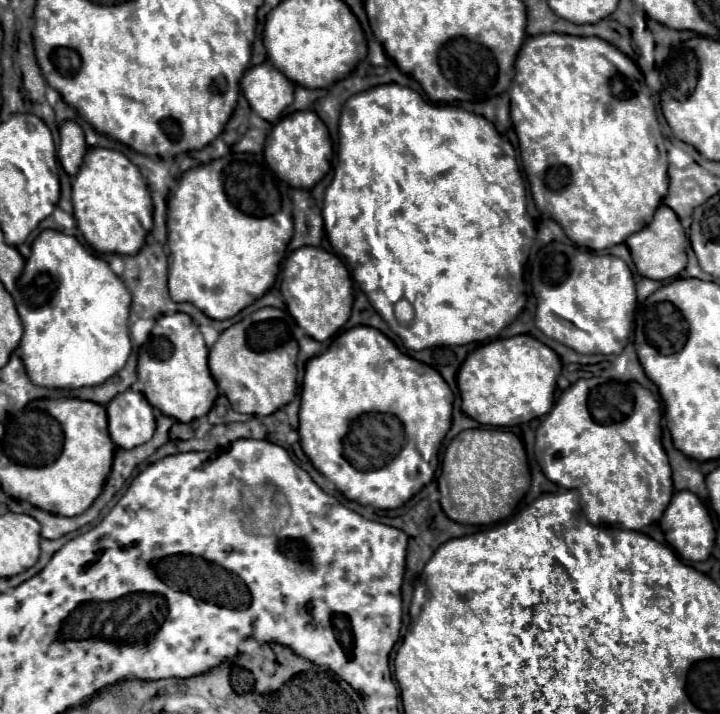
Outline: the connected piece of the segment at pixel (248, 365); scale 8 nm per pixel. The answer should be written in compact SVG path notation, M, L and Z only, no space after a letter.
M261 307L219 335L219 341L209 351L209 369L215 381L219 381L219 391L229 399L233 411L271 415L293 401L297 389L295 361L299 353L293 325L287 311Z

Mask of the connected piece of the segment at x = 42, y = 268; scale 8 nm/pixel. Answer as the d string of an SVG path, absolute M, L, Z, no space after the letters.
M45 229L31 245L31 257L27 259L17 287L17 313L25 329L19 343L19 353L31 383L53 389L93 387L105 383L119 369L123 369L131 353L131 339L127 329L131 293L99 255L85 249L75 237Z

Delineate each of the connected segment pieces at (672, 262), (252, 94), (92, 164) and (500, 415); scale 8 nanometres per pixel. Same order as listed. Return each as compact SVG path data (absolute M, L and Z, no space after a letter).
M659 205L653 221L647 227L643 227L641 231L633 233L627 239L627 245L629 245L629 251L631 251L633 263L643 277L657 279L657 281L671 279L671 277L677 277L687 265L687 253L685 253L687 235L685 235L683 225L675 217L675 211L667 209L667 205Z
M265 61L243 75L241 91L259 117L277 123L283 111L293 103L295 85Z
M91 147L73 179L73 215L85 241L99 253L135 255L153 226L150 192L139 169L119 151Z
M531 335L489 341L469 353L459 369L457 385L463 401L461 409L481 425L513 427L529 423L553 407L559 373L559 355Z

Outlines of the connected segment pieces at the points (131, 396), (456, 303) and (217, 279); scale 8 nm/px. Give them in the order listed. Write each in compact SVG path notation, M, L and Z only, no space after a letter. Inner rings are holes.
M127 389L107 405L109 435L121 449L133 449L147 443L155 433L153 407L141 391Z
M397 83L379 85L349 97L341 111L338 136L338 163L335 167L335 177L325 191L325 203L323 203L325 231L335 253L345 261L353 279L365 291L375 311L387 321L391 331L397 333L403 345L411 351L421 351L437 345L467 345L473 341L495 339L501 333L501 329L505 329L515 321L515 317L526 304L523 266L537 232L526 210L525 181L515 159L515 149L507 141L507 137L497 133L493 123L489 123L481 115L469 113L453 105L431 103L423 99L417 91ZM399 299L407 299L415 309L415 319L409 327L401 327L393 315L393 305Z
M221 157L185 171L167 203L171 299L189 301L211 319L235 317L271 289L294 232L287 193L282 195L281 209L274 215L253 217L237 209L237 197L231 197L223 187L223 171L227 165L229 157Z

